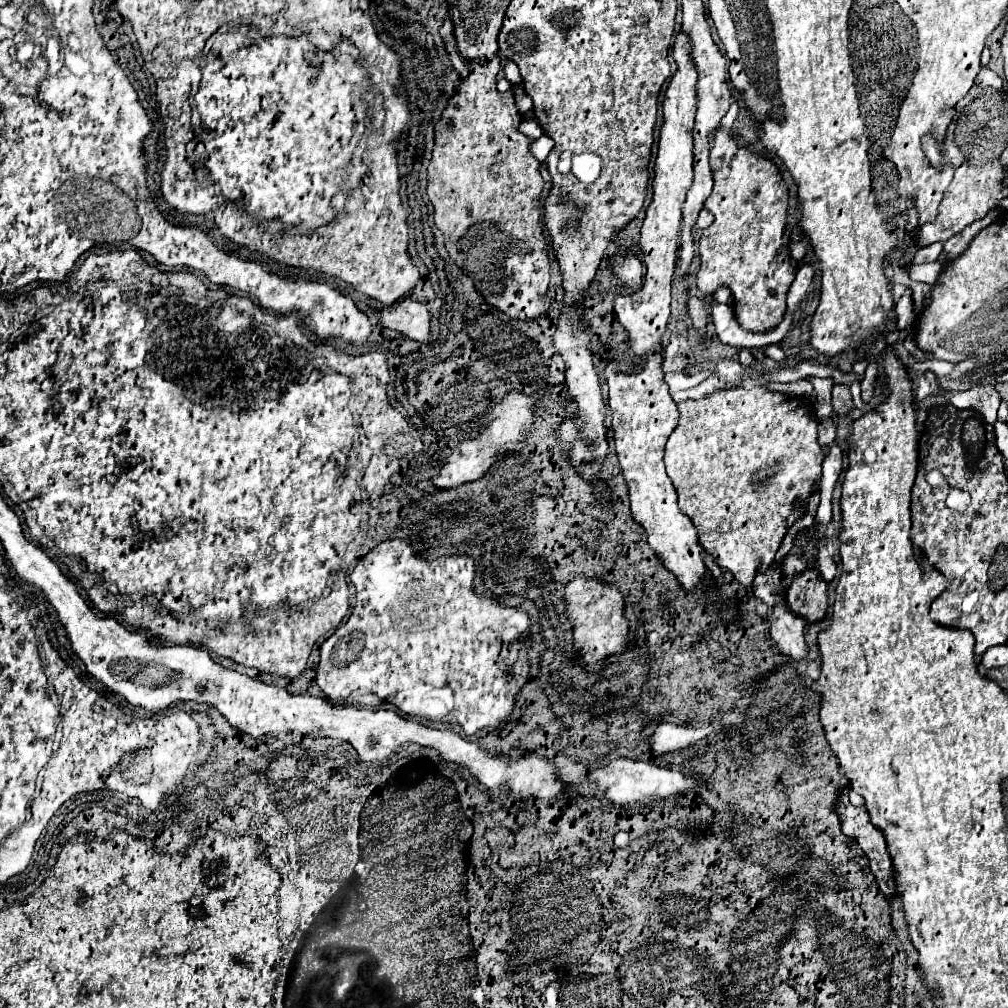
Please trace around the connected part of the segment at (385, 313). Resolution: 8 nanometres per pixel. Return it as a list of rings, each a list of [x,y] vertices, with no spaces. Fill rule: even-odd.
[[[403,300],[397,306],[389,306],[383,308],[379,312],[381,316],[381,324],[385,328],[397,330],[403,336],[417,340],[417,342],[427,342],[431,338],[429,334],[429,312],[425,308],[425,304],[415,302],[415,300]]]

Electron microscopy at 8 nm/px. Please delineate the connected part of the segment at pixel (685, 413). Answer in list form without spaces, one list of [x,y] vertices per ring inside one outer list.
[[[765,386],[753,388],[753,390],[741,390],[741,388],[721,390],[713,396],[703,398],[703,400],[685,400],[685,402],[679,402],[677,406],[679,406],[679,412],[681,412],[681,420],[679,420],[677,430],[669,436],[669,442],[665,446],[665,464],[667,464],[667,474],[673,480],[675,490],[679,494],[679,510],[695,522],[695,526],[699,530],[699,542],[705,548],[705,552],[715,560],[715,564],[729,570],[739,584],[743,584],[745,588],[751,588],[753,580],[755,580],[755,574],[767,570],[773,564],[775,552],[779,550],[781,540],[787,532],[787,516],[793,512],[793,508],[799,502],[807,500],[819,486],[821,464],[827,456],[827,450],[817,440],[819,420],[815,416],[815,408],[809,400],[799,400],[799,398],[779,394],[779,392],[771,392]]]

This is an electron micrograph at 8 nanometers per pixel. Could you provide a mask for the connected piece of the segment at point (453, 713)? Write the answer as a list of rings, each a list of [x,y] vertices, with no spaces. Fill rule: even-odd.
[[[387,540],[375,546],[351,572],[357,598],[353,614],[321,646],[319,688],[335,704],[379,706],[389,702],[407,716],[457,722],[467,736],[481,728],[499,726],[511,714],[515,694],[529,680],[527,652],[531,640],[515,640],[515,630],[529,630],[529,616],[521,610],[505,608],[493,598],[477,596],[473,576],[475,564],[469,556],[423,562],[411,554],[411,546],[405,540]]]

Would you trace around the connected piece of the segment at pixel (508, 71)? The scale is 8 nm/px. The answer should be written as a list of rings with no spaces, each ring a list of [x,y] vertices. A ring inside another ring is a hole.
[[[511,60],[505,64],[503,72],[505,72],[505,78],[507,78],[513,86],[523,86],[523,78],[521,78],[521,74],[519,74],[519,68],[517,68]]]

